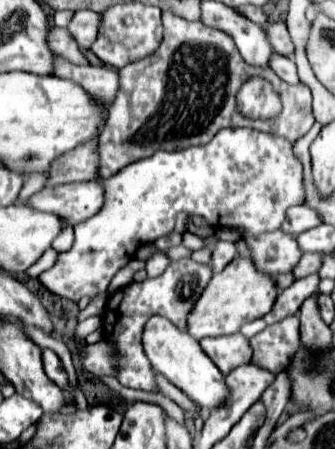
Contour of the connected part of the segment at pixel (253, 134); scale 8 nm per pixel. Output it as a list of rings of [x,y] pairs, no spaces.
[[[223,129],[209,141],[209,145],[189,147],[183,151],[157,151],[147,159],[123,167],[119,175],[101,183],[105,187],[105,205],[101,211],[75,225],[73,247],[67,253],[59,253],[57,263],[39,275],[39,281],[51,293],[71,301],[107,293],[113,275],[129,263],[129,257],[137,253],[139,245],[153,243],[155,239],[169,235],[179,213],[197,215],[209,225],[215,223],[217,227],[241,229],[245,237],[257,237],[261,233],[281,229],[287,209],[305,203],[303,165],[293,153],[293,143],[285,137],[255,129]]]

